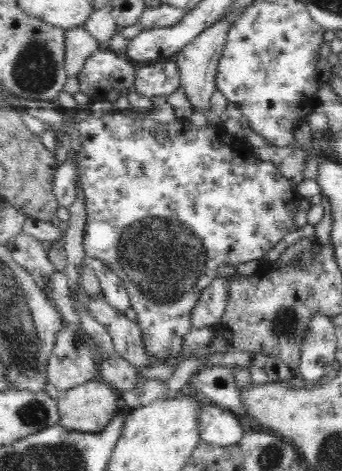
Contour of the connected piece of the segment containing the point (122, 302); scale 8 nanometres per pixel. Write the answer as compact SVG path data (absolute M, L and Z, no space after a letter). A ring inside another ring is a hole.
M87 258L86 262L99 279L101 292L107 303L120 310L121 313L129 310L131 303L127 289L122 285L121 279L114 274L114 270L110 270L101 260L95 258Z

